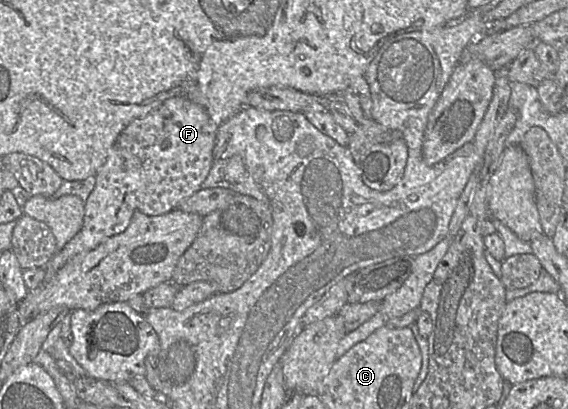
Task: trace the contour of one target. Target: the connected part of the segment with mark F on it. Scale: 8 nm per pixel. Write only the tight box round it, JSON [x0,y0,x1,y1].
[19,96,219,323]

